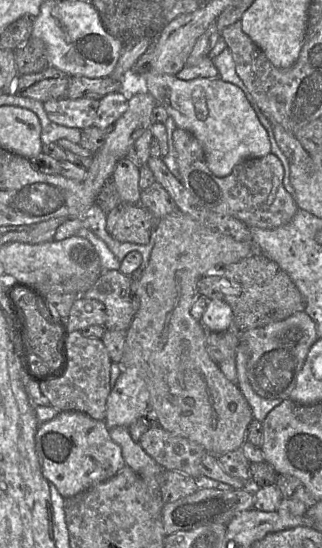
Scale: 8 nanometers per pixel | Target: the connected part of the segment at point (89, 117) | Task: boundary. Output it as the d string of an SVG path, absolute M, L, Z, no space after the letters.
M61 98L43 103L48 118L59 125L80 130L93 126L99 100Z

